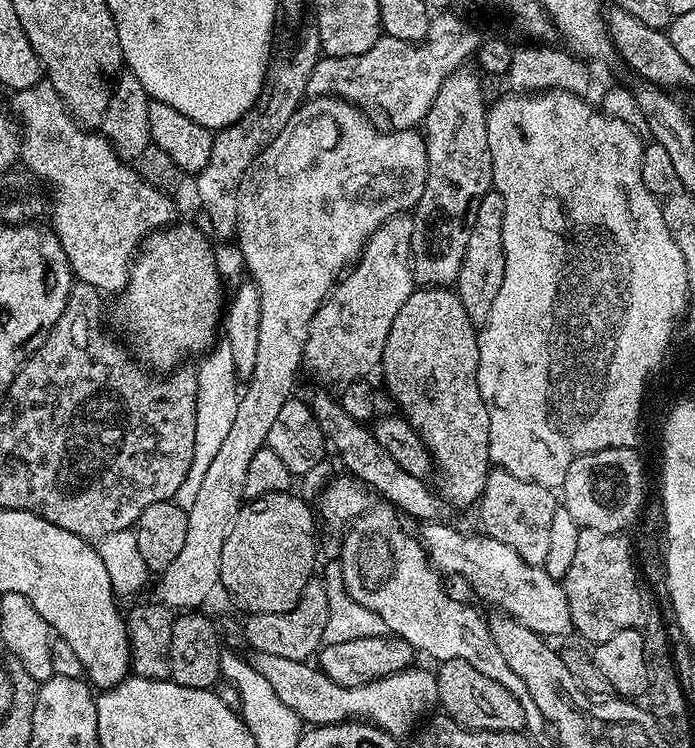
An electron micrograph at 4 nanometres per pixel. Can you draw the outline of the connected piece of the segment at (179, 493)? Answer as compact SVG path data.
M217 343L200 361L202 361L200 368L195 369L198 398L196 399L196 421L194 422L194 458L190 462L190 470L182 486L178 486L174 497L174 503L185 510L194 506L194 498L198 495L198 489L202 487L202 477L206 475L210 462L214 462L214 457L218 454L218 449L222 447L230 426L234 426L234 414L238 414L238 402L241 397L238 388L236 392L238 377L228 344Z

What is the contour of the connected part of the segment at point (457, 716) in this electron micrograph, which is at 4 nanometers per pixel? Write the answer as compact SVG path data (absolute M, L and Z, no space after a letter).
M446 660L439 668L435 673L438 704L453 720L457 720L466 728L477 728L487 732L525 731L522 706L518 698L514 698L514 694L506 690L506 686L494 682L494 678L486 678L482 670L474 670L474 666L470 666L470 662L465 660Z

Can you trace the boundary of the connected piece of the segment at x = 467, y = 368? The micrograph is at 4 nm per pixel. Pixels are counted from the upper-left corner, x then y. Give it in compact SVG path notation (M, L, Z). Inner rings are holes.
M420 286L402 302L402 310L398 310L398 318L394 318L394 326L390 326L390 334L386 334L386 346L382 350L379 371L384 372L384 384L392 395L392 400L397 404L399 411L410 426L422 438L422 442L428 448L428 453L434 461L434 488L441 499L452 505L453 509L468 508L479 501L482 490L486 486L486 478L490 471L492 459L490 458L490 414L486 410L486 402L482 402L482 394L478 390L478 328L470 322L466 310L462 310L462 302L455 291L444 286Z

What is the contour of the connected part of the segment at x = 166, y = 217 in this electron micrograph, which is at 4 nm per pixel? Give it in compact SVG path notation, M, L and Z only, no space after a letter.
M42 78L26 90L18 90L11 97L11 115L22 129L22 147L19 163L25 164L40 180L52 187L52 224L62 250L72 267L72 275L79 283L94 286L101 294L119 294L127 286L128 272L144 239L173 223L171 195L162 193L146 183L131 163L121 160L119 154L103 134L76 123L68 113L63 98L47 78Z

